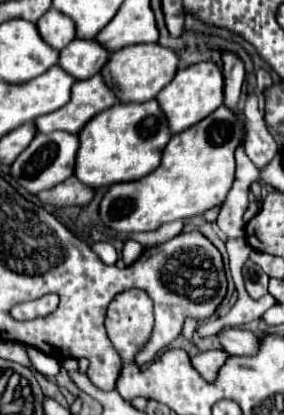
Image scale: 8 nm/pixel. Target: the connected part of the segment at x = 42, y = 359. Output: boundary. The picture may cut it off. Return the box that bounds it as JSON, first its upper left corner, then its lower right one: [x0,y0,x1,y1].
[26,347,58,377]

